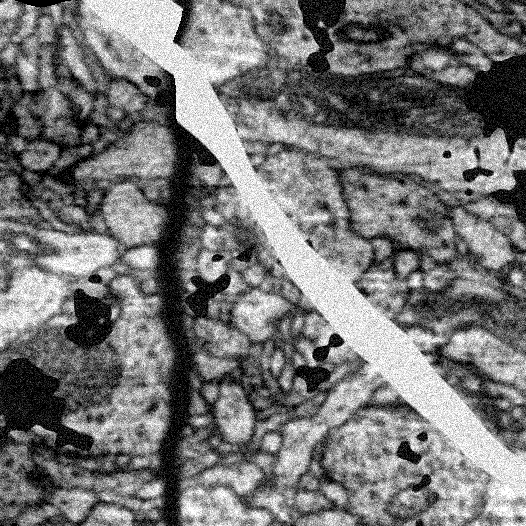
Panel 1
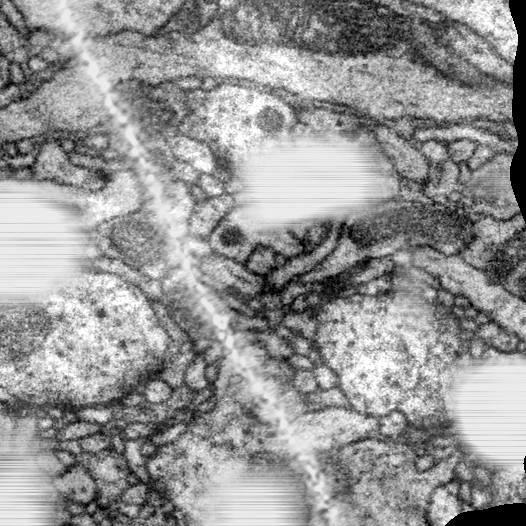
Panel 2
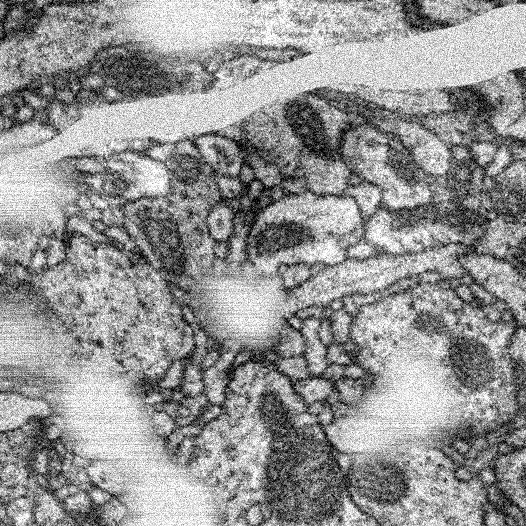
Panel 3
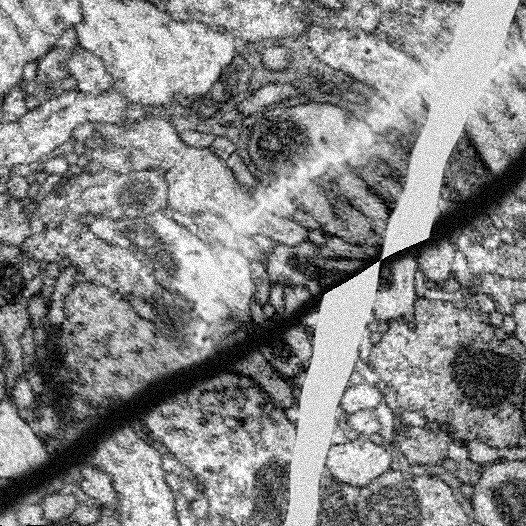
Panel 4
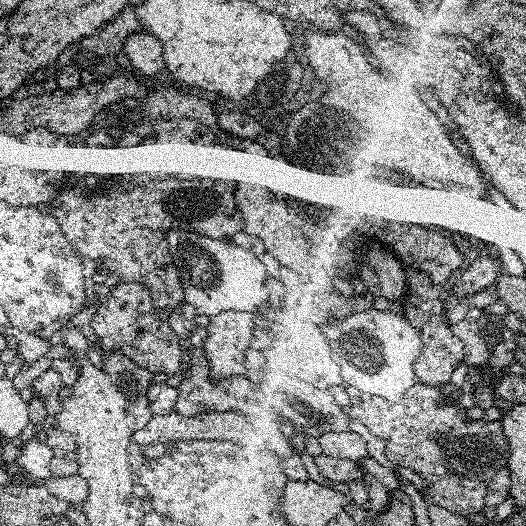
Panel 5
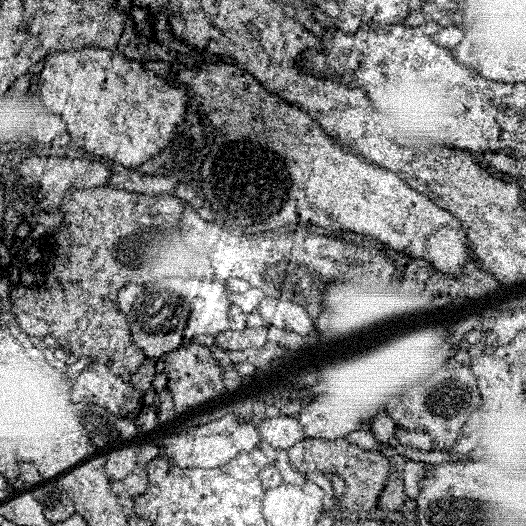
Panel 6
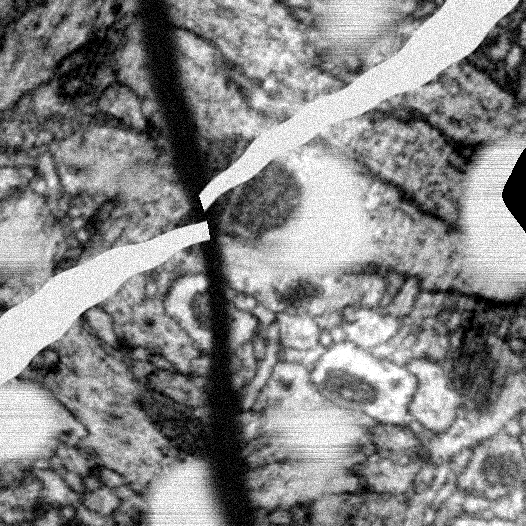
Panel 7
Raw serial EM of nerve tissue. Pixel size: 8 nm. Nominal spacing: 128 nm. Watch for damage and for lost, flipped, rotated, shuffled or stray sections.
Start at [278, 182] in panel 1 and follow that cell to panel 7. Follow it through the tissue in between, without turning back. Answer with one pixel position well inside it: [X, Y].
[366, 329]

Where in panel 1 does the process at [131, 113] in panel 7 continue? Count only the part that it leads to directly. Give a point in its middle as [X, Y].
[121, 94]

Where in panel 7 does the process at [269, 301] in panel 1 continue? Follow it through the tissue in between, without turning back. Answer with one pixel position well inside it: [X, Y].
[355, 381]

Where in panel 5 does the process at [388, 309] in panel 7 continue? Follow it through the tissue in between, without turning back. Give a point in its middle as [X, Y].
[484, 272]

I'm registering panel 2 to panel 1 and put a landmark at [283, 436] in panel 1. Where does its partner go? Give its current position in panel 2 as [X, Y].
[273, 337]

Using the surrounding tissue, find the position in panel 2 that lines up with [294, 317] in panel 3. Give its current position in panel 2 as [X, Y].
[259, 307]

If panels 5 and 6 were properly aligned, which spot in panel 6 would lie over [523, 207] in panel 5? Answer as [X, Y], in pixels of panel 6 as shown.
[452, 224]

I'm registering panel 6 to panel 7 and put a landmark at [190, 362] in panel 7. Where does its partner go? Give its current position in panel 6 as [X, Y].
[121, 360]

